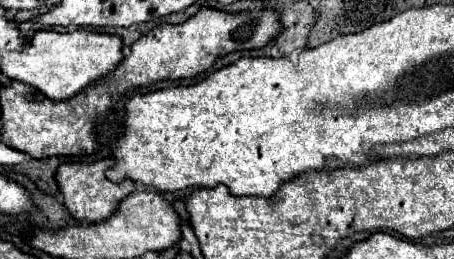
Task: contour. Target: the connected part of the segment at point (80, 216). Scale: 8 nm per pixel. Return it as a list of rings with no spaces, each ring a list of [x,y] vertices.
[[[105,158],[97,162],[69,162],[69,164],[65,162],[57,168],[55,180],[59,192],[63,194],[63,204],[77,222],[101,222],[109,218],[115,212],[115,206],[135,190],[131,180],[123,180],[119,184],[107,180],[105,170],[109,166],[113,166],[113,158]]]

